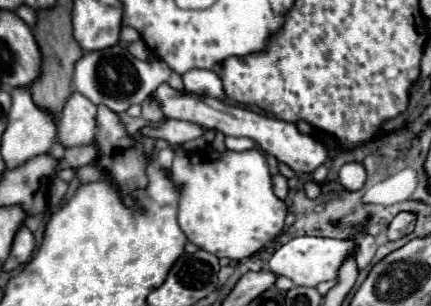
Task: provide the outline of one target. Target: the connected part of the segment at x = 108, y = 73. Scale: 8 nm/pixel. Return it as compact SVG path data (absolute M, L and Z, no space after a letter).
M113 45L103 51L85 53L75 65L73 85L75 85L75 91L83 93L91 103L107 105L111 111L123 113L127 111L129 105L141 103L143 99L151 97L153 91L169 79L169 75L171 75L171 69L167 67L165 61L161 59L155 59L153 63L139 61L121 45Z

